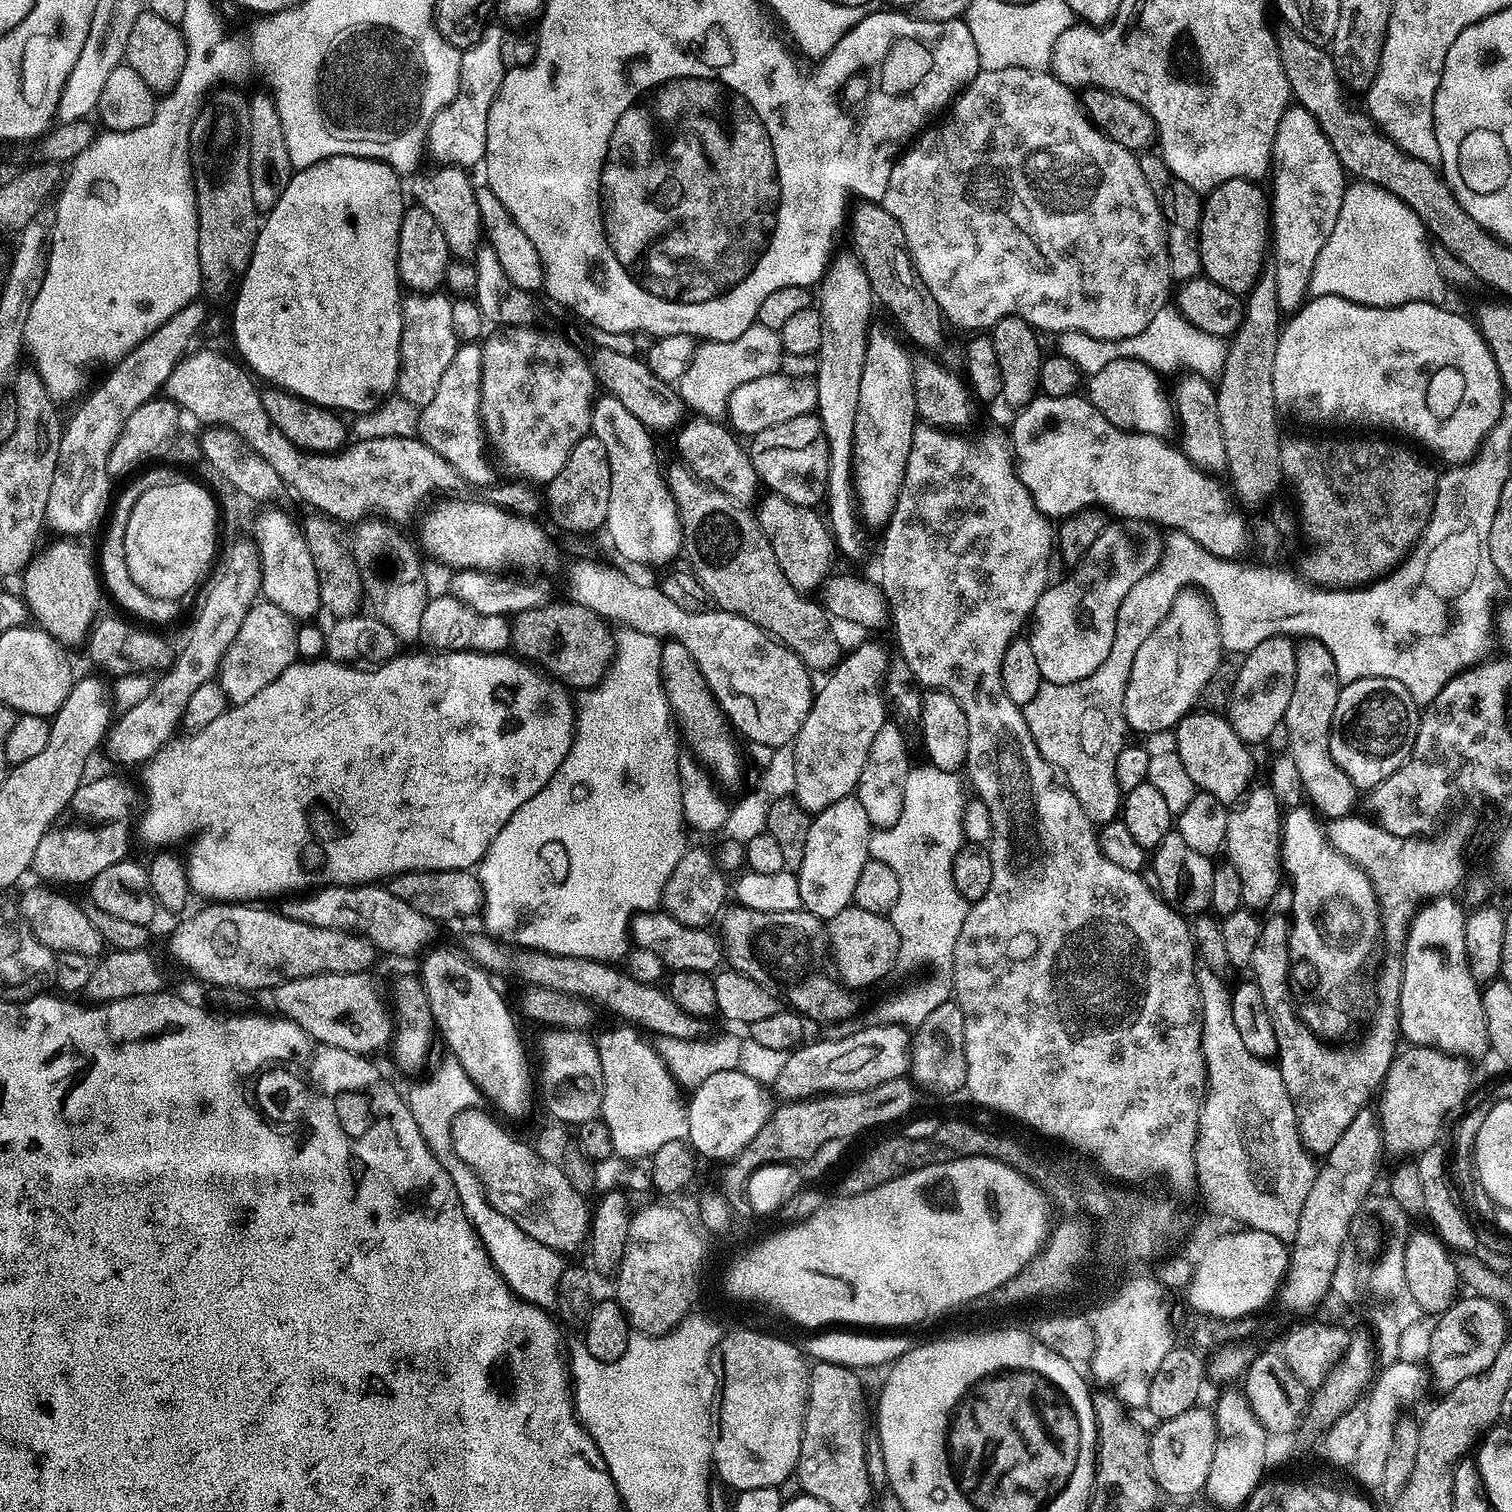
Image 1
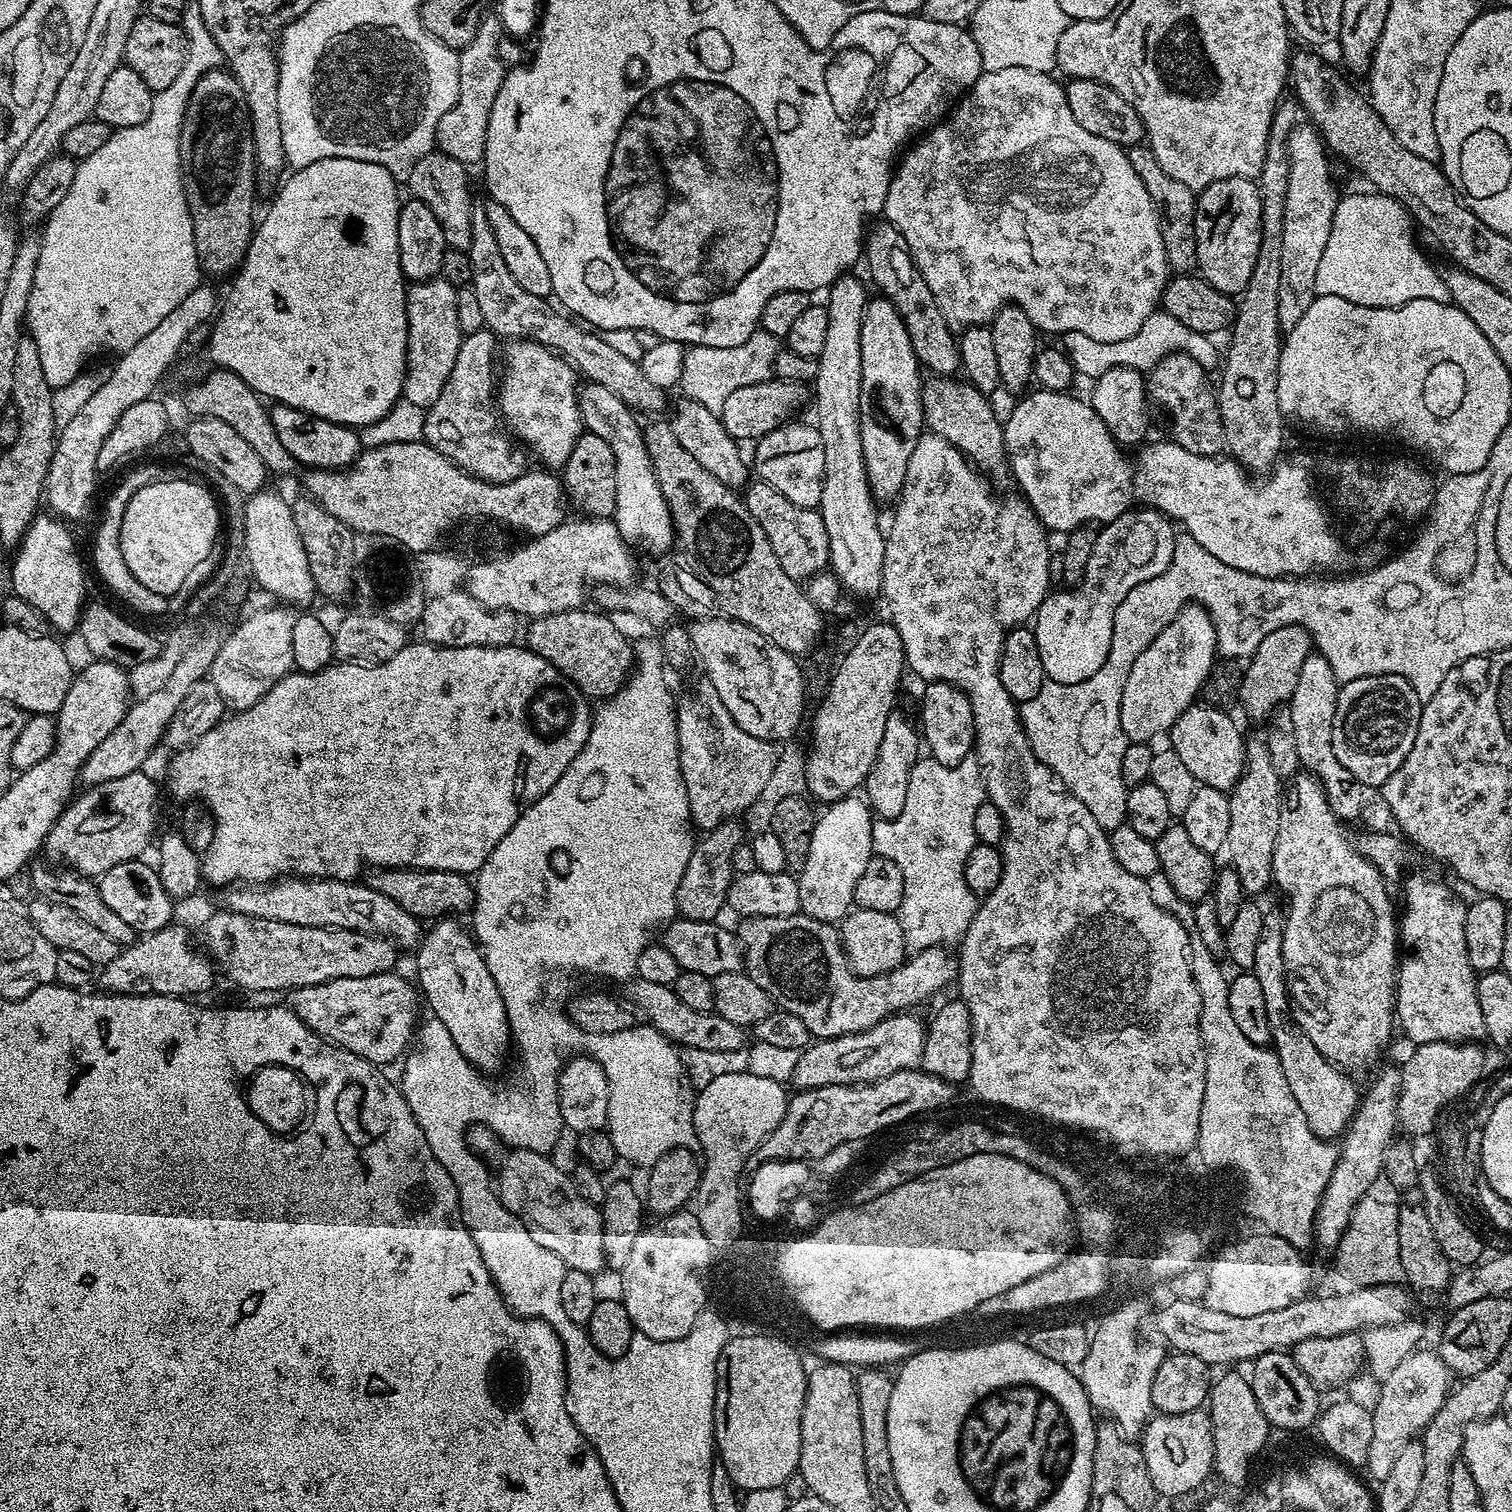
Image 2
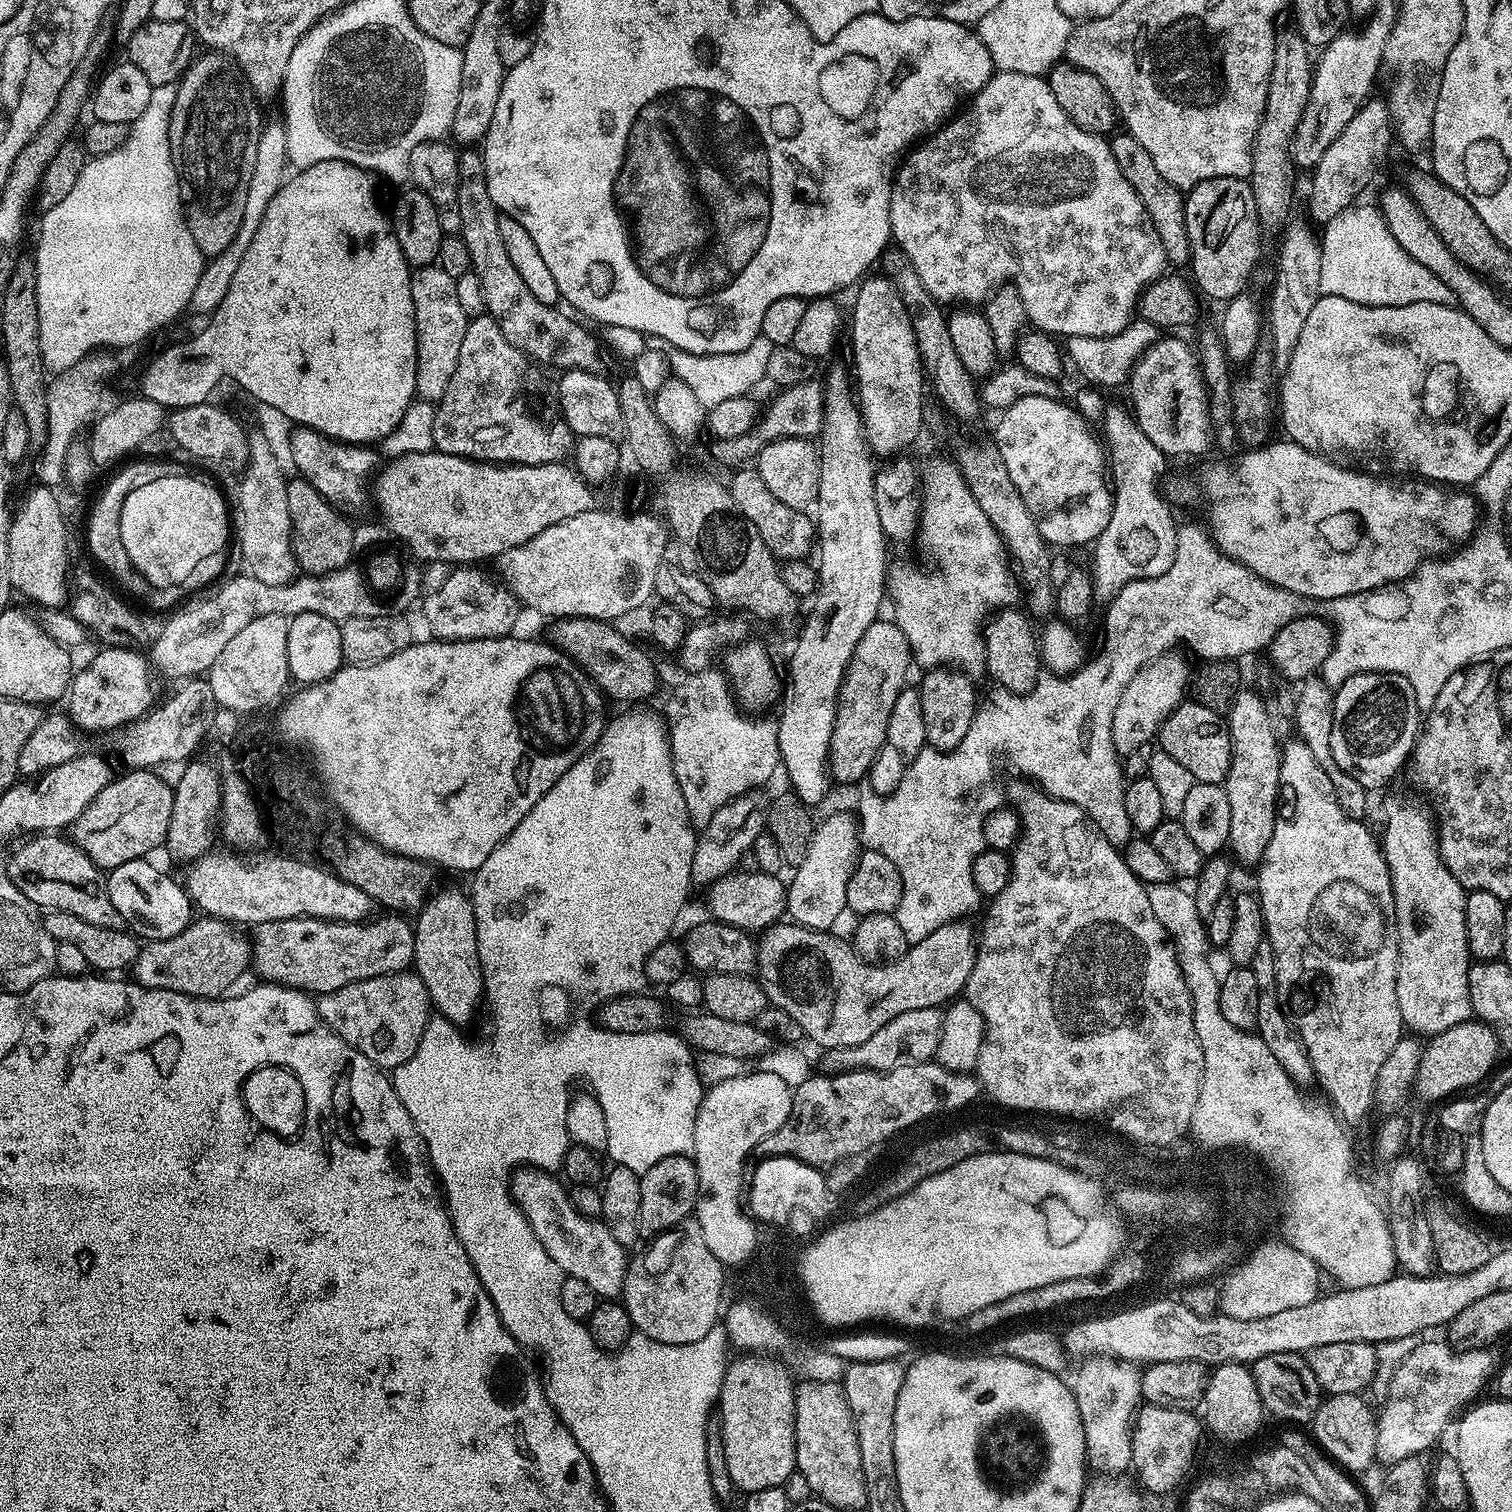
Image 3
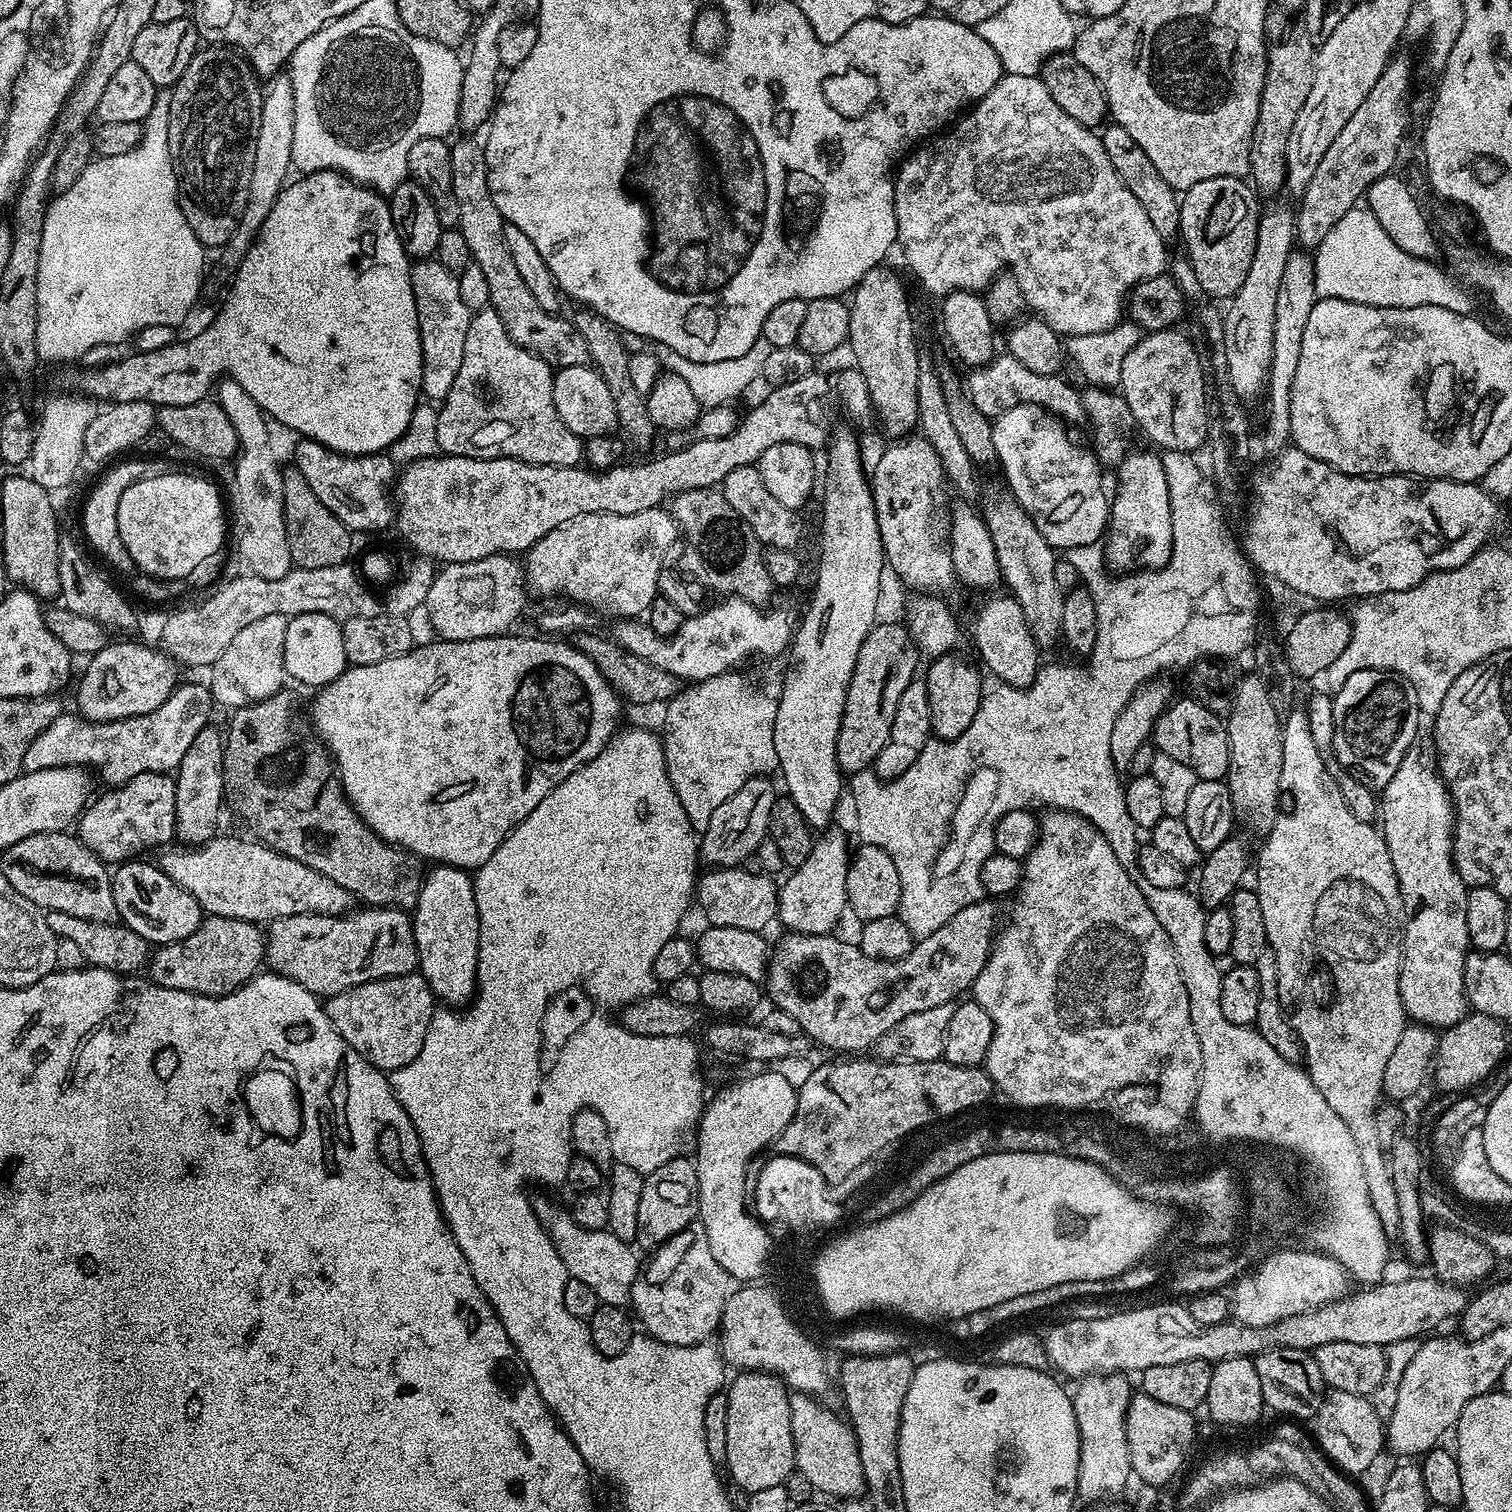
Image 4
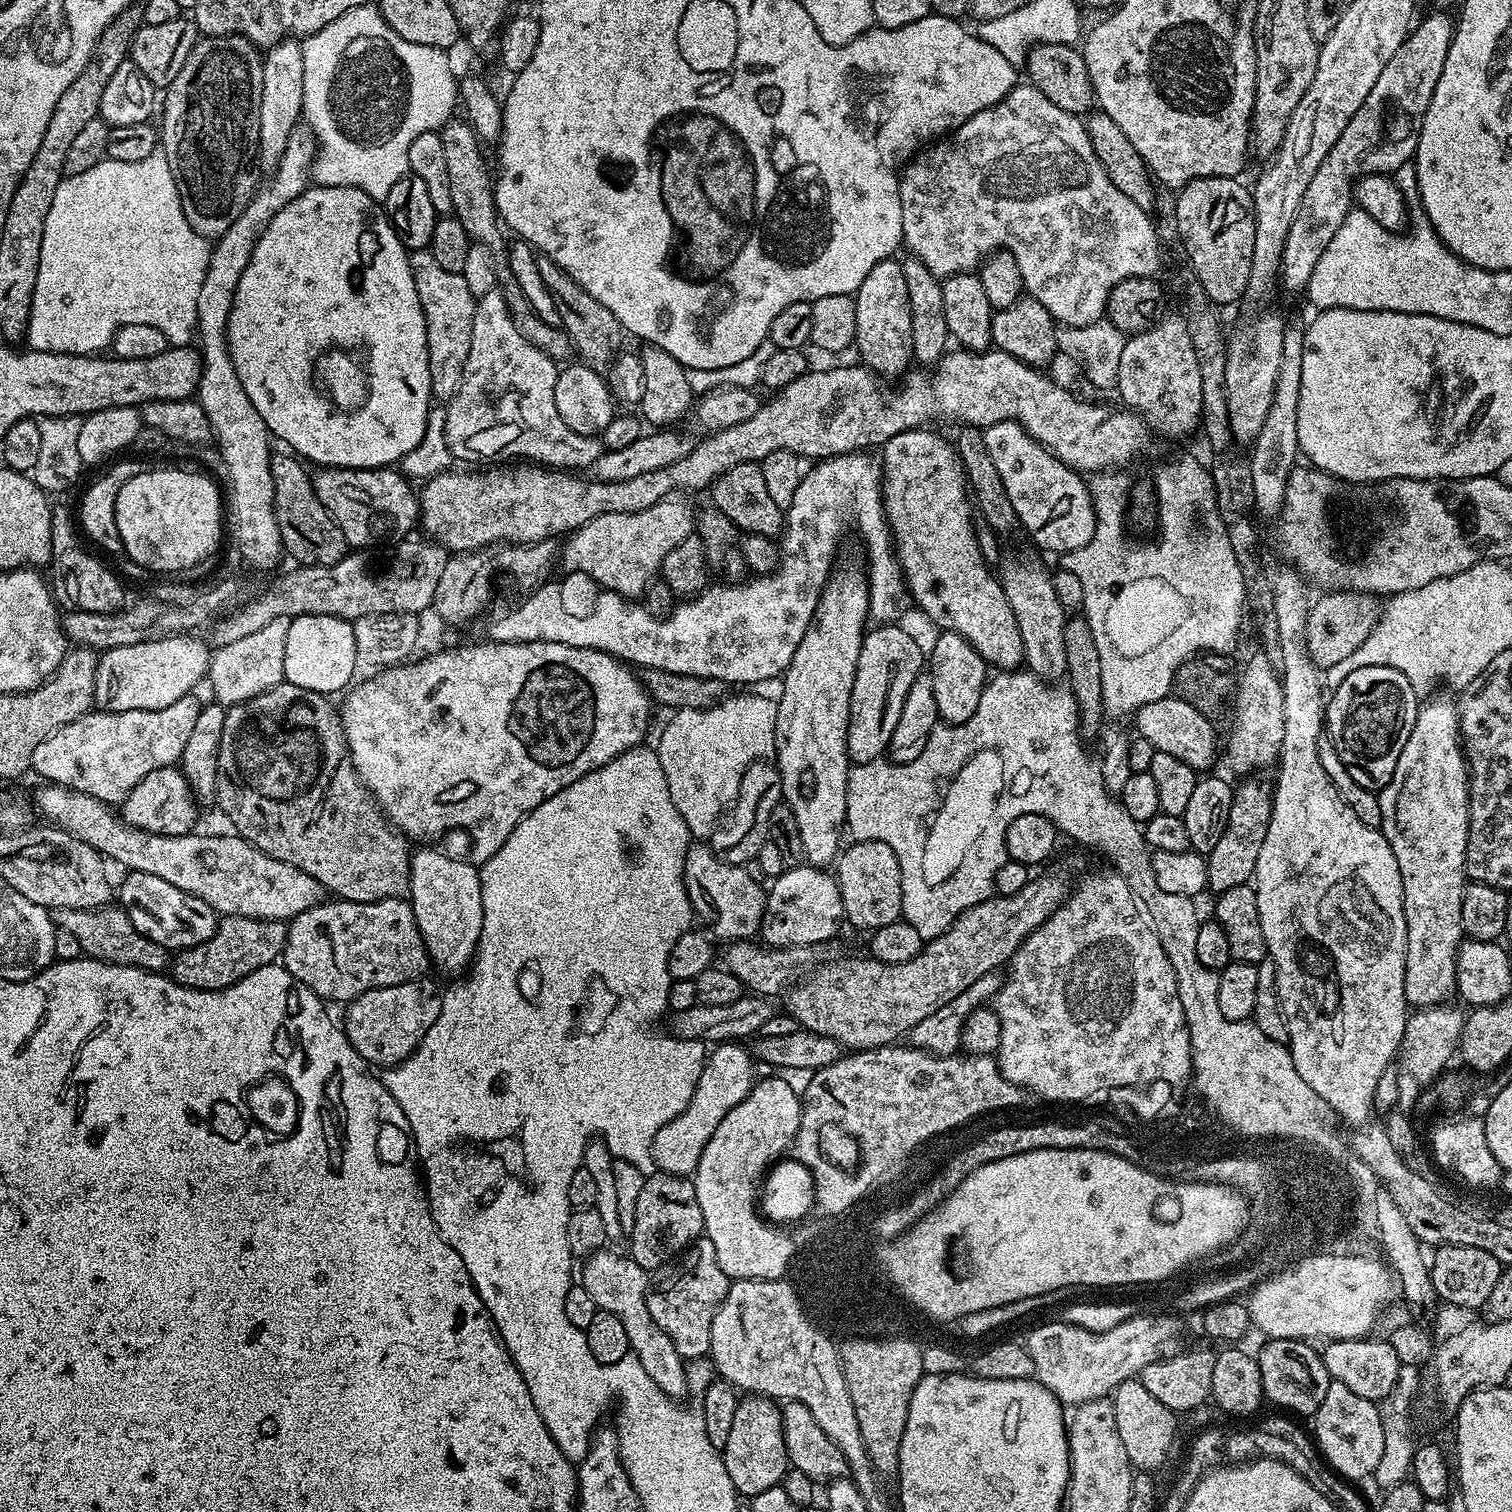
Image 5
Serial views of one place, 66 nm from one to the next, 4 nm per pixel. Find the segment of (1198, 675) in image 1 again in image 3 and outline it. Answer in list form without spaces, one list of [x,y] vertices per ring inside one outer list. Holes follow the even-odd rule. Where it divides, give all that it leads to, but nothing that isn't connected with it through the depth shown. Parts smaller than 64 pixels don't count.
[[[1165,654],[1140,668],[1134,678],[1122,690],[1122,698],[1118,698],[1118,706],[1114,710],[1112,737],[1116,747],[1116,755],[1123,757],[1130,750],[1138,750],[1138,746],[1152,744],[1157,739],[1164,720],[1185,699],[1190,688],[1190,668],[1180,656]]]

